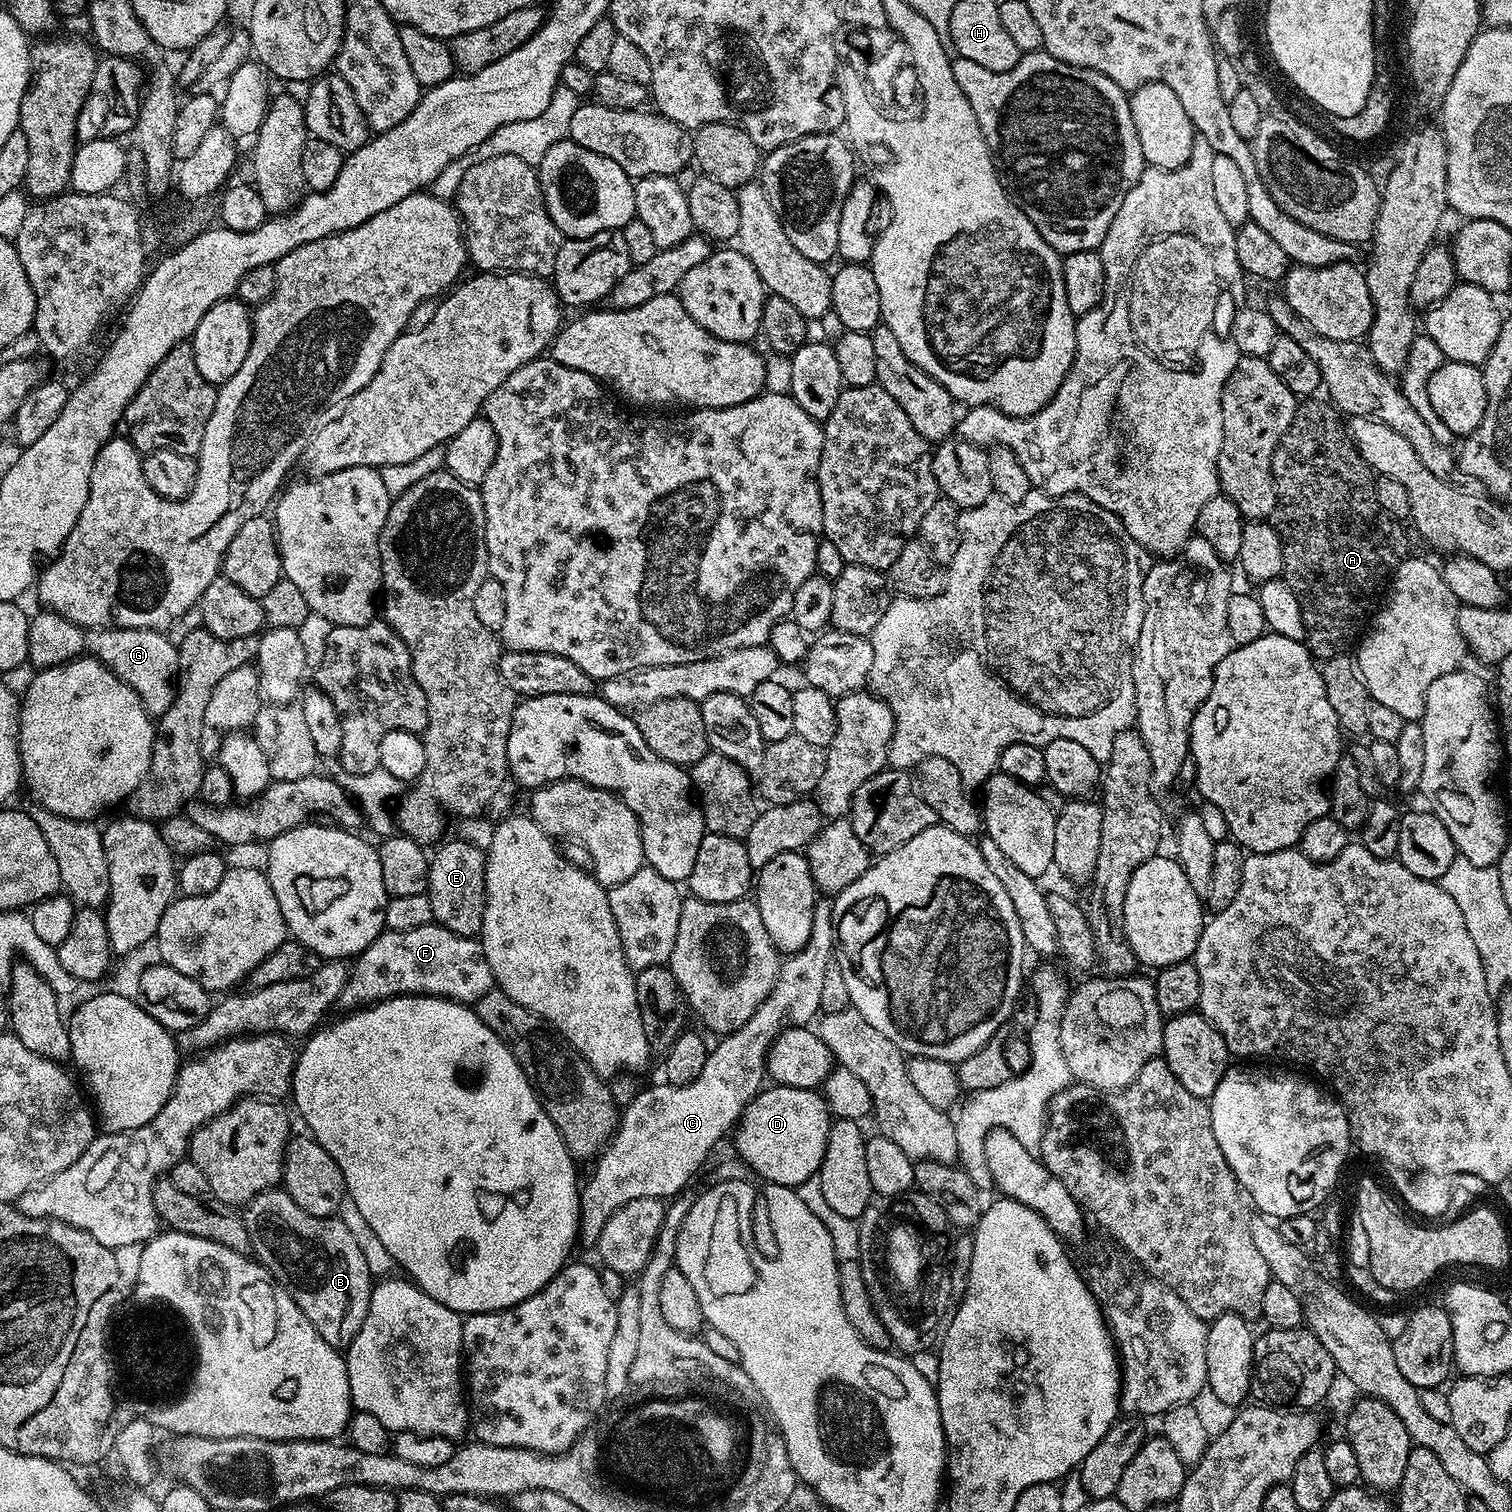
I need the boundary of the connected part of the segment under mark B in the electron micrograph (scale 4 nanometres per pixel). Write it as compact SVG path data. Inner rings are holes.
M279 1187L249 1200L243 1205L242 1215L255 1259L294 1298L302 1314L310 1318L310 1326L322 1334L327 1344L337 1350L347 1349L358 1330L362 1330L362 1322L366 1322L374 1277L344 1221L336 1216L306 1214Z

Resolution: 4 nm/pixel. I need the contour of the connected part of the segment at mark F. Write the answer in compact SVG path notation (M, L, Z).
M433 922L418 926L418 930L381 932L365 952L355 957L338 1004L344 1010L359 1010L395 996L436 996L445 1000L475 1002L493 988L490 962L486 962L484 945L479 939L459 936Z

